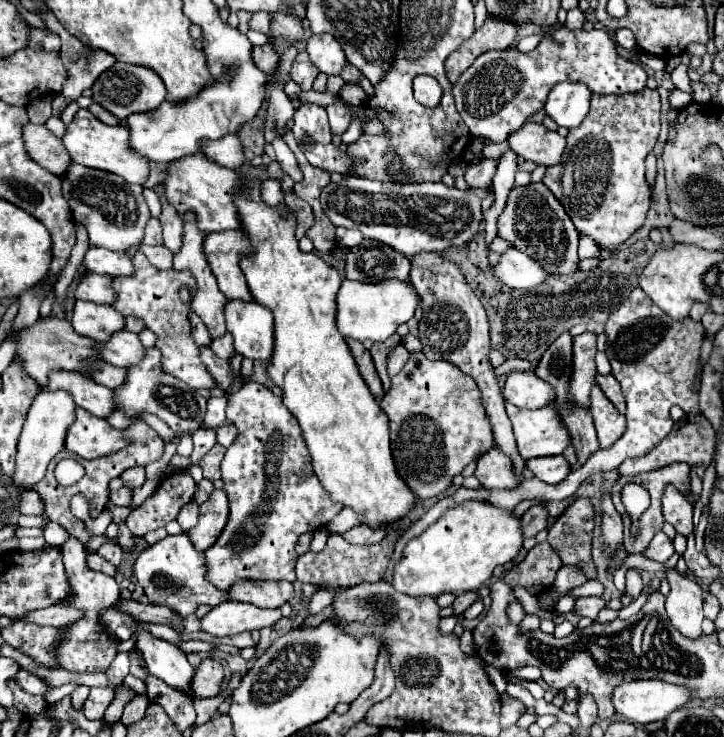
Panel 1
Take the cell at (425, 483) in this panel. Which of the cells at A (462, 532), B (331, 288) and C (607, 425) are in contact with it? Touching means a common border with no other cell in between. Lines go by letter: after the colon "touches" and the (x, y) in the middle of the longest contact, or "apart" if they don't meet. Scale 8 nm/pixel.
A: apart
B: touches (391, 453)
C: apart

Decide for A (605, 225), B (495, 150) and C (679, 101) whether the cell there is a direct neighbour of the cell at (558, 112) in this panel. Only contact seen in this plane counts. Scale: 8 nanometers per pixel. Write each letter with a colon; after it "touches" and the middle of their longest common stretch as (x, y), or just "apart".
A: touches (585, 115)
B: apart
C: apart

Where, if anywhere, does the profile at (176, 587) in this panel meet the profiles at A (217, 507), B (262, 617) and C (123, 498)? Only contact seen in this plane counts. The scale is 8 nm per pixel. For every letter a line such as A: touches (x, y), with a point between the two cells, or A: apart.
A: touches (193, 543)
B: touches (220, 602)
C: apart

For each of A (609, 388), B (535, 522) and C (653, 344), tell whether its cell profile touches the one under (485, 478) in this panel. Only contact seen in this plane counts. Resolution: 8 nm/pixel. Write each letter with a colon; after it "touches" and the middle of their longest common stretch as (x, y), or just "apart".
A: apart
B: apart
C: touches (500, 488)

